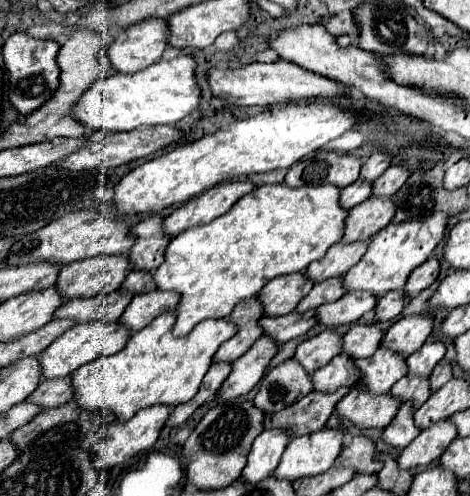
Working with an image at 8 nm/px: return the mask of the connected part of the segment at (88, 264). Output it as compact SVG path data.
M89 257L85 261L69 263L61 269L57 289L65 299L93 297L97 293L113 293L121 287L129 273L129 257Z

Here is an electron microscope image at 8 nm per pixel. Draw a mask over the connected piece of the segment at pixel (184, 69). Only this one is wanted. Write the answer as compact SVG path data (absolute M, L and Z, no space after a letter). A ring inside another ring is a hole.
M179 55L171 61L157 61L133 75L115 73L93 83L71 107L73 119L89 129L133 131L141 125L171 125L189 115L199 105L199 85L195 81L195 61Z

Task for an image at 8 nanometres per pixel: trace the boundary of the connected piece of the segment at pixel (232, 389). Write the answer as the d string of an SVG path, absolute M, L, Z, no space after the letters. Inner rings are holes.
M263 335L261 339L257 339L245 355L233 361L231 375L223 383L219 397L223 401L229 401L239 395L247 395L259 383L269 361L277 355L277 351L279 351L279 345L269 335Z

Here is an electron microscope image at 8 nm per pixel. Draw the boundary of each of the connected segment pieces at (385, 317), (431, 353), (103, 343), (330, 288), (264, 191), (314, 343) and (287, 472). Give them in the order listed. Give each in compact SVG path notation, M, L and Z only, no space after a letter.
M403 289L387 293L385 297L379 299L379 303L375 307L375 321L389 321L389 319L397 317L405 305L407 305L407 295Z
M427 341L417 353L413 353L407 359L407 367L409 367L409 375L417 375L417 377L429 377L429 373L433 371L433 367L445 357L445 343L443 341Z
M87 321L87 323L77 323L75 327L71 327L69 331L65 331L61 337L57 337L41 355L41 367L43 367L43 377L45 379L57 379L57 377L67 377L71 375L75 369L79 369L81 365L93 361L99 355L113 355L117 351L121 351L127 341L129 341L131 333L125 329L125 325L117 323L107 323L107 321Z
M333 277L331 281L323 281L323 283L317 283L311 293L305 297L305 301L301 301L297 305L297 311L307 311L307 309L313 309L313 307L319 307L323 303L329 303L329 301L337 301L339 297L345 295L345 289L341 289L341 277Z
M285 183L255 187L251 193L241 197L225 215L173 237L165 253L165 263L155 271L155 283L159 289L175 289L181 293L173 335L187 335L203 319L229 317L239 301L257 295L271 279L305 271L309 263L321 259L333 243L341 241L345 231L347 209L341 207L339 193L341 189L329 183L321 187L305 185L297 189L291 189Z
M325 329L319 335L315 335L311 339L305 339L297 347L295 359L303 365L303 369L307 373L313 373L321 365L327 365L331 357L339 355L341 345L343 345L343 337L333 329Z
M321 429L319 433L309 433L293 437L281 457L281 463L275 471L279 479L301 479L327 471L333 467L337 455L343 449L343 431L341 429Z

